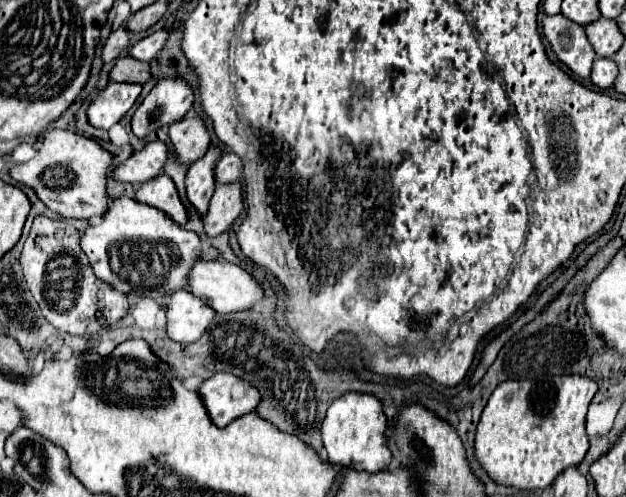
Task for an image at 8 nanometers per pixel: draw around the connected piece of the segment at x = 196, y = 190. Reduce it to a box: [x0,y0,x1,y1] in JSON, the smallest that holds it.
[186,144,222,214]

